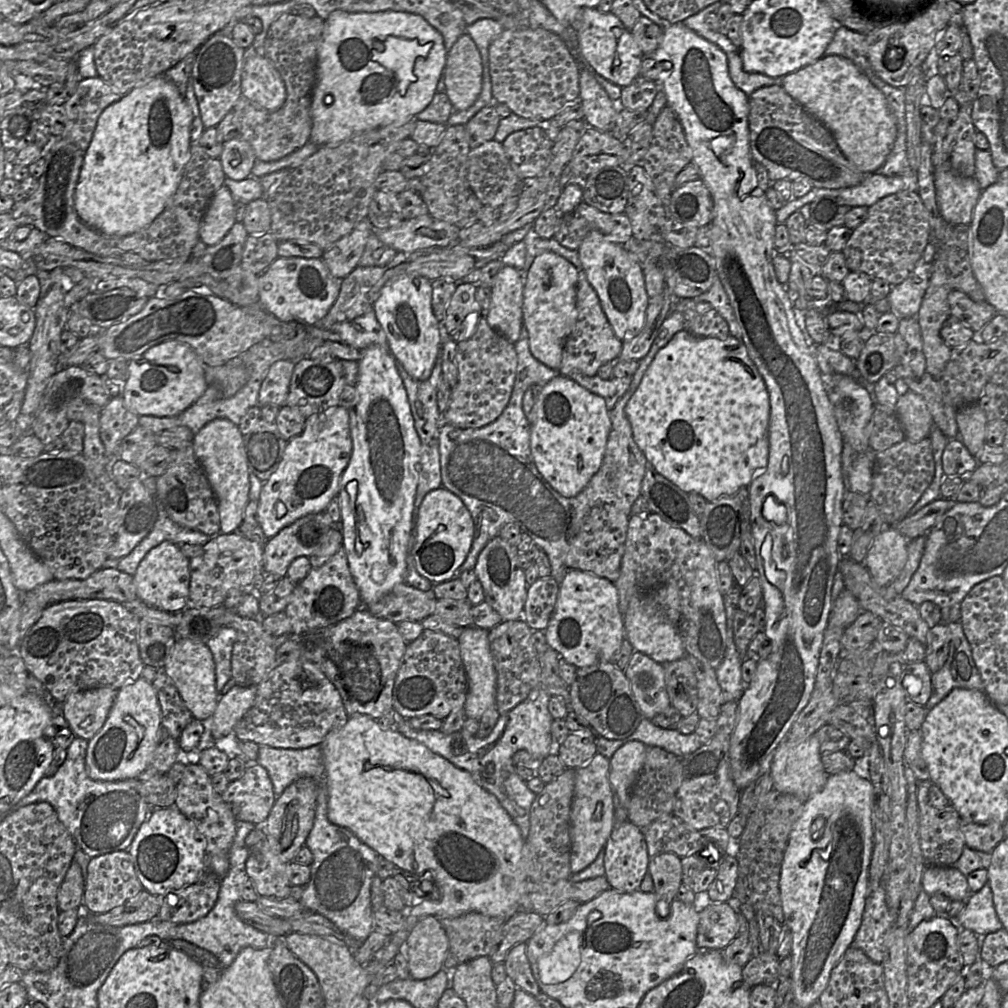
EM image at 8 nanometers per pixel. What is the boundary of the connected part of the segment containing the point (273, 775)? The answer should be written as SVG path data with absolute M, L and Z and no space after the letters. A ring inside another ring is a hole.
M320 744L304 749L284 749L259 745L256 762L268 772L276 798L299 778L312 778L318 787L325 776Z

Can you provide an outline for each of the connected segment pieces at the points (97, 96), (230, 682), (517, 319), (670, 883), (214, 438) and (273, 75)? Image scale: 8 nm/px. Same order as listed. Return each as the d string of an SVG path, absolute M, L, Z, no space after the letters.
M98 76L81 79L72 96L63 104L66 111L66 125L61 137L69 139L85 152L99 116L106 107L122 96L115 93Z
M222 627L207 643L215 663L216 690L219 693L225 684L225 693L237 685L231 673L231 656L236 639L237 632L234 628Z
M503 265L497 273L491 287L491 303L487 311L482 313L491 328L515 343L523 326L522 303L523 303L524 276L522 270L513 266Z
M662 853L650 858L648 872L653 879L656 896L655 912L665 918L682 883L681 858L673 853Z
M218 418L209 422L194 437L193 448L218 501L220 532L237 532L244 521L249 499L249 468L244 449L244 436L239 427L228 419Z
M252 48L245 49L241 95L266 110L275 111L286 99L285 83L273 63Z

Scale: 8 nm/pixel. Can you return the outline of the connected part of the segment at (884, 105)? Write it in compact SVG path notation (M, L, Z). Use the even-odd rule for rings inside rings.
M828 55L783 77L781 87L832 133L843 155L863 173L875 173L888 158L897 125L884 94L849 59Z

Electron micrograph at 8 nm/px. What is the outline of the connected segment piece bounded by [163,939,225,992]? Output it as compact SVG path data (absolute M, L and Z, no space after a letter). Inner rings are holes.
M181 939L163 941L170 943L173 948L187 954L200 964L202 967L202 979L200 983L202 992L214 985L225 969L214 954L190 942Z

